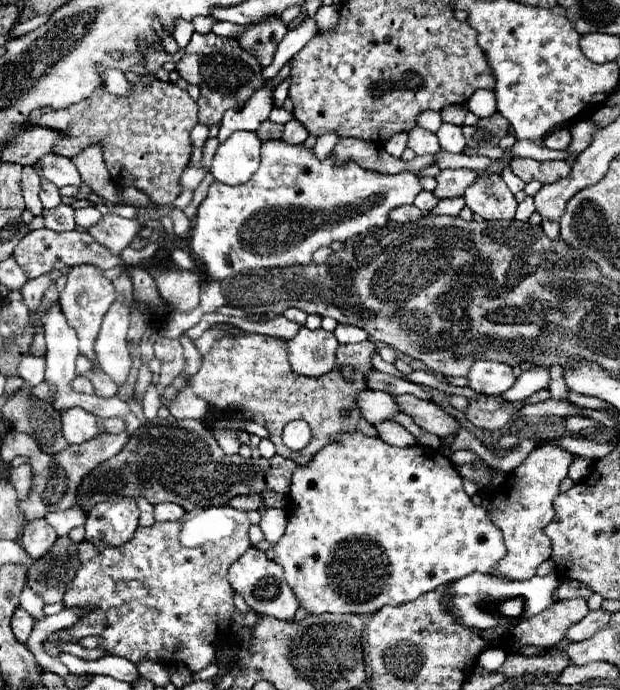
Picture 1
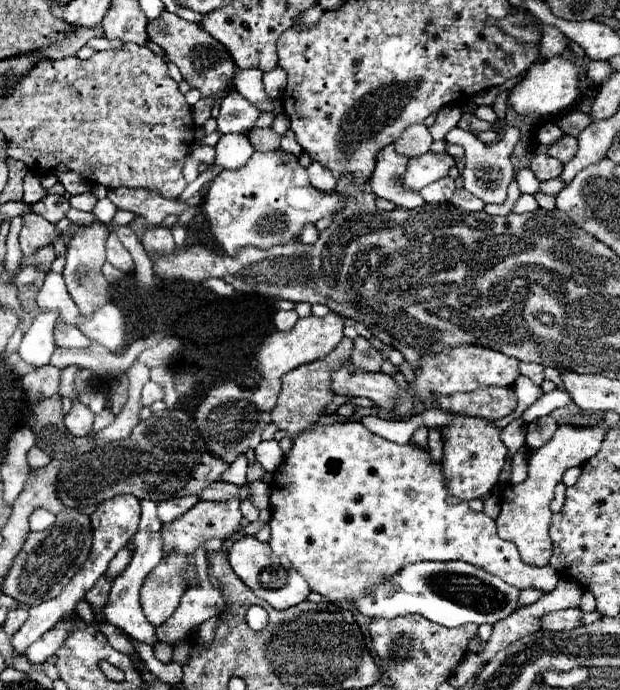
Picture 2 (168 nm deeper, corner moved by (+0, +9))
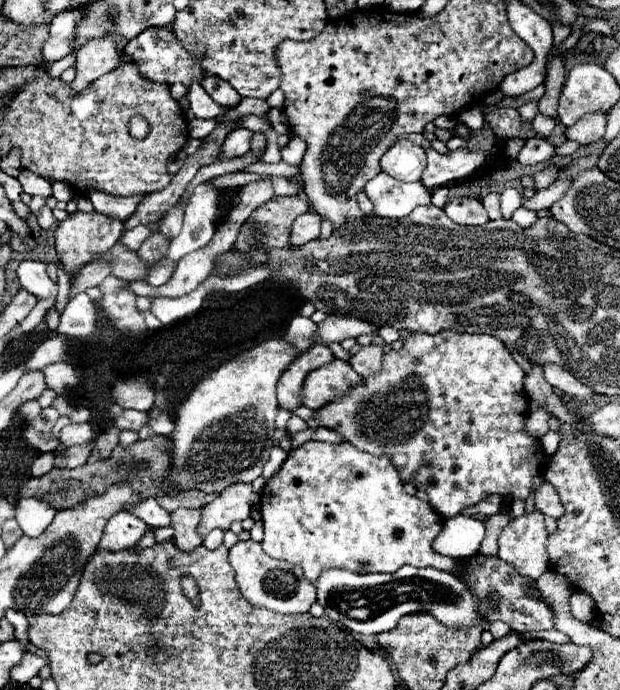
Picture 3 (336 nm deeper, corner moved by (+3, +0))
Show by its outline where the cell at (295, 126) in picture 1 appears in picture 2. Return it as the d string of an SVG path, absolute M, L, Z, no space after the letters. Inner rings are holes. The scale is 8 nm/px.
M287 130L287 132L281 136L281 148L283 148L283 150L289 150L289 152L293 152L293 154L297 154L297 156L303 152L303 148L299 146L299 142L295 140L293 130Z

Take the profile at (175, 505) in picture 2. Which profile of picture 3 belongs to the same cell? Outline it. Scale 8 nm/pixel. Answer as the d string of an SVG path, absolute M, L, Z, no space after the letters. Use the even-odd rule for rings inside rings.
M178 509L172 513L172 527L174 527L174 541L178 549L192 551L194 547L202 545L202 535L198 533L200 525L200 511L198 509Z

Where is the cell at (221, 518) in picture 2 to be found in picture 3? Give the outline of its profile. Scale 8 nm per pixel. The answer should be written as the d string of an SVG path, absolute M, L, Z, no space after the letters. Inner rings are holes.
M238 483L226 487L212 503L202 509L202 535L208 535L212 529L230 529L232 521L244 521L252 507L260 501L260 493L252 489L250 483Z

